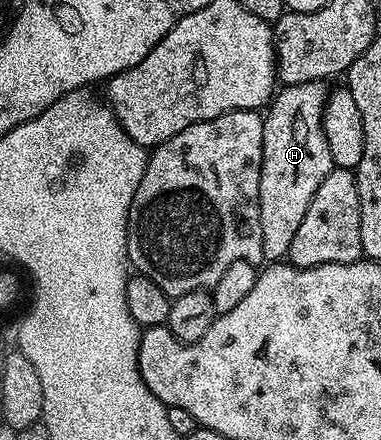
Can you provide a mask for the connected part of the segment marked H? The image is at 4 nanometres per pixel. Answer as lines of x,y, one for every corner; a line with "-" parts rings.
320,80
287,84
275,91
262,121
264,146
260,170
260,226
262,227
262,255
267,261
278,262
288,254
292,237
304,219
304,214
324,178
334,169
332,154
328,154
328,142
322,129
322,108
326,105
327,85

